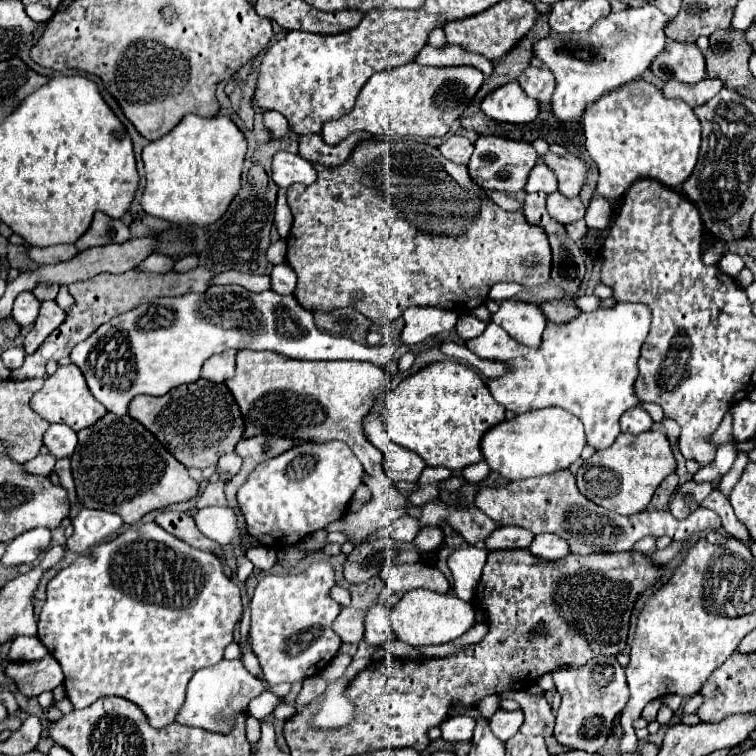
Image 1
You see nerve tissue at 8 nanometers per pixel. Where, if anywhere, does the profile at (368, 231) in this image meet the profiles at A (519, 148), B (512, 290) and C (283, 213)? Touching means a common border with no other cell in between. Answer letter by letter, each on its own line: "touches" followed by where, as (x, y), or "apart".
A: touches (474, 181)
B: touches (500, 282)
C: touches (291, 212)

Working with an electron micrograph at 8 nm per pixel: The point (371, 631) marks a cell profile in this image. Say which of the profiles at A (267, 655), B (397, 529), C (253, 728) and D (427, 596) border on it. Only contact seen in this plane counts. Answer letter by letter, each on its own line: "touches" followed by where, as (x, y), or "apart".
A: apart
B: apart
C: apart
D: touches (390, 624)

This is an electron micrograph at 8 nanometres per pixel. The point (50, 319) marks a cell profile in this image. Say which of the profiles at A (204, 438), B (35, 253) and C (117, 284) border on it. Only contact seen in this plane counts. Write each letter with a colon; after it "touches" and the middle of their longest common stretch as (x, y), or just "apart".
A: apart
B: apart
C: touches (49, 335)

